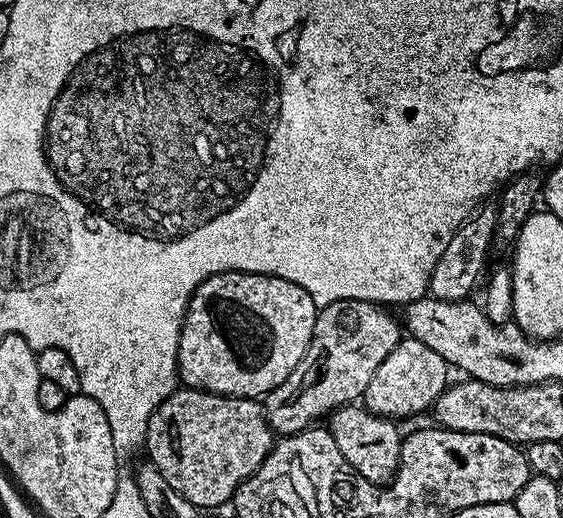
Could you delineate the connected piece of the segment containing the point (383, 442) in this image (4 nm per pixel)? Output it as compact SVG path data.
M362 403L344 404L342 408L336 408L330 413L329 431L331 437L337 442L337 450L365 478L374 484L386 484L395 477L395 472L399 468L401 458L401 446L403 436L394 419L379 416L376 412L371 412Z

